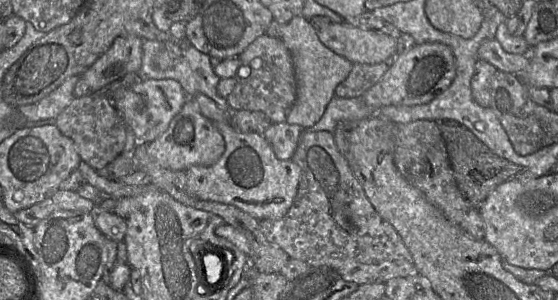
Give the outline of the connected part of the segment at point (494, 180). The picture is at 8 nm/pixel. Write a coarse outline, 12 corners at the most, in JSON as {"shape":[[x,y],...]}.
{"shape":[[436,123],[456,185],[479,209],[498,185],[525,172],[462,123]]}

